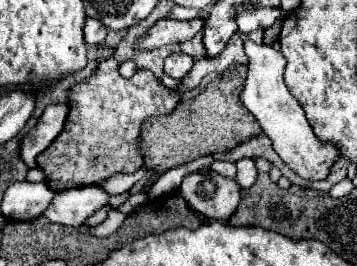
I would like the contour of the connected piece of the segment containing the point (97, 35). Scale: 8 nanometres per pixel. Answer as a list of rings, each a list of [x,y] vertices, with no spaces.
[[[86,19],[84,27],[84,41],[90,45],[102,43],[106,37],[106,27],[100,23],[100,19]]]

